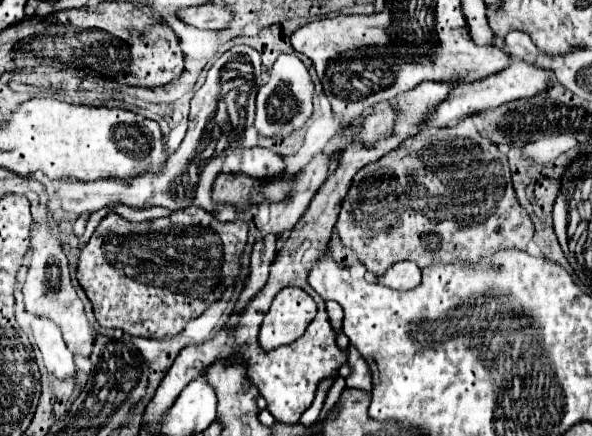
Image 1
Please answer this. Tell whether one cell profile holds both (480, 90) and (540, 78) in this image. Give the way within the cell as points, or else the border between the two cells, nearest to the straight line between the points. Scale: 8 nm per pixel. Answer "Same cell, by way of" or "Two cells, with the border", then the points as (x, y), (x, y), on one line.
Same cell, by way of (492, 96)

